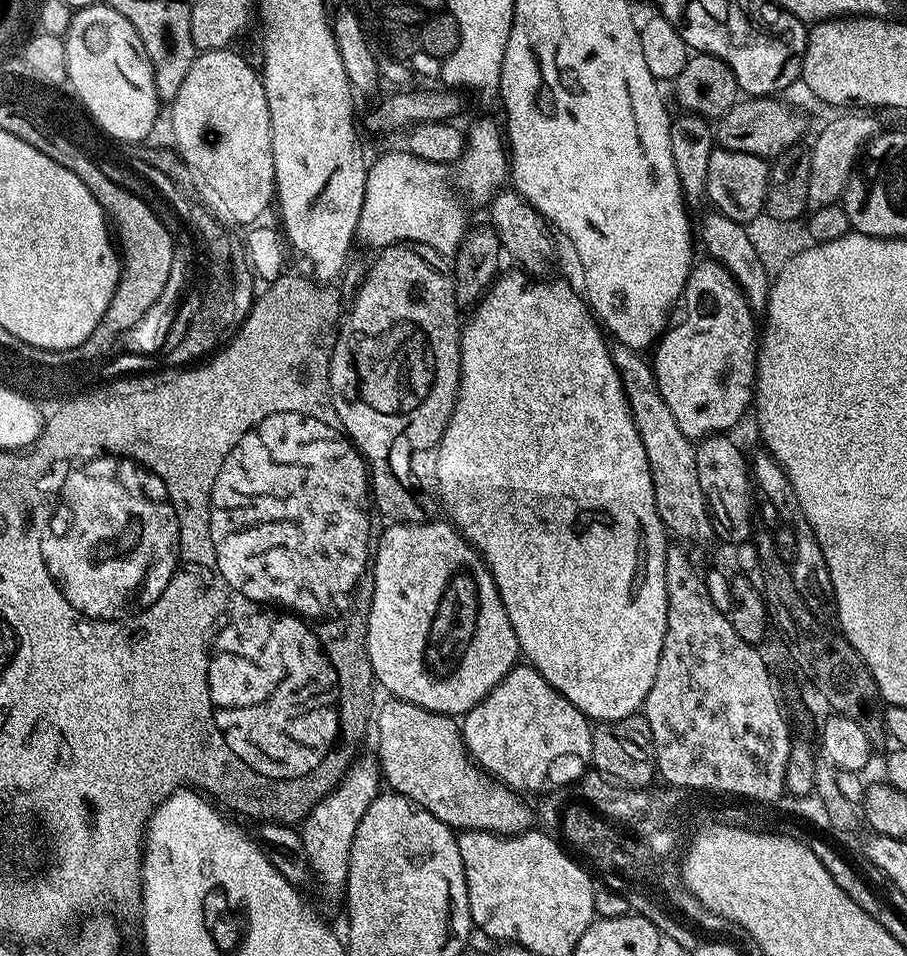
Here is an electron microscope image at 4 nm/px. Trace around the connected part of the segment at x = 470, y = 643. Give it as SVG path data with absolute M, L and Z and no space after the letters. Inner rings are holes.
M437 518L427 524L392 522L387 526L381 536L379 533L371 567L374 594L368 611L368 653L375 683L379 687L381 684L397 700L459 717L484 700L521 659L518 638L514 626L510 626L510 614L502 606L488 563L455 524Z

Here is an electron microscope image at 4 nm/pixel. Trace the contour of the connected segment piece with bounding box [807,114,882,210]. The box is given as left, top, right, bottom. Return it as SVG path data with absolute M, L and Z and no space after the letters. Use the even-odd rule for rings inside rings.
M848 114L832 119L810 146L810 183L807 194L811 209L827 208L835 205L847 191L850 174L862 147L880 135L882 125L878 119L864 114Z

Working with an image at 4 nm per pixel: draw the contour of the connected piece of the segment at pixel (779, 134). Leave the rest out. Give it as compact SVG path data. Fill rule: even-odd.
M753 96L737 100L726 115L719 117L714 128L715 143L722 148L751 150L756 156L775 158L793 147L804 132L804 120L788 104L772 96Z

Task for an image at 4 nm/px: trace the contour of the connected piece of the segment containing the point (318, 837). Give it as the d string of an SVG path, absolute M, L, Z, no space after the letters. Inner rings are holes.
M371 755L370 757L362 756L353 759L352 765L349 766L344 777L336 783L333 792L323 796L308 811L308 815L304 817L298 828L300 841L308 859L308 871L314 880L316 876L321 890L328 896L340 898L345 895L354 832L358 829L358 824L362 821L367 807L382 792L382 775L379 764Z

